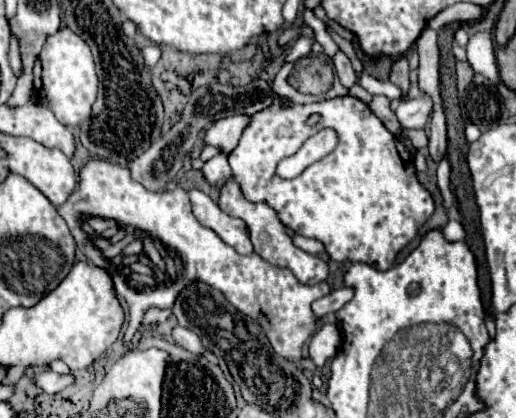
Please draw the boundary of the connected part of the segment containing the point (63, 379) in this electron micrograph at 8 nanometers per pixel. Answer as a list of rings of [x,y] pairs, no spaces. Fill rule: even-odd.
[[[46,369],[46,371],[42,371],[34,377],[34,383],[38,383],[46,393],[58,393],[58,391],[66,389],[68,385],[72,385],[74,381],[76,381],[74,375],[70,375],[70,373],[68,375],[58,375],[50,369]]]

